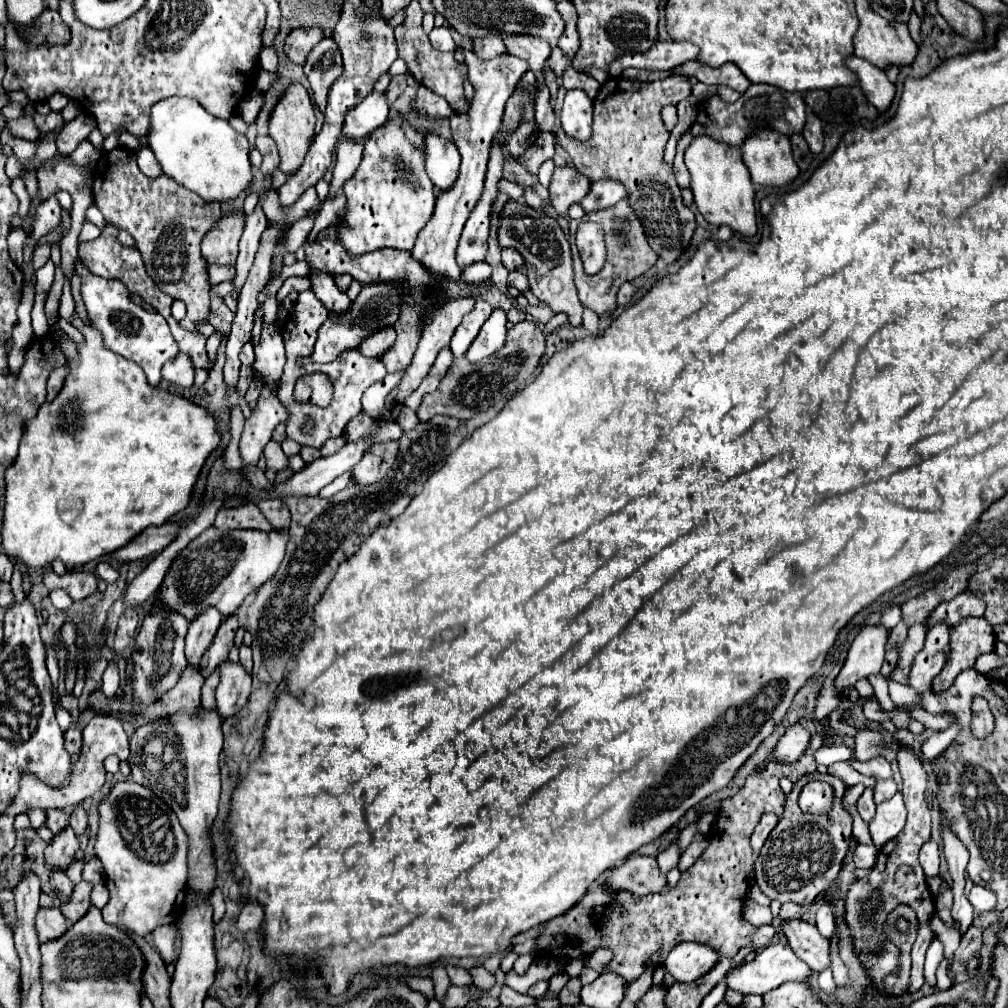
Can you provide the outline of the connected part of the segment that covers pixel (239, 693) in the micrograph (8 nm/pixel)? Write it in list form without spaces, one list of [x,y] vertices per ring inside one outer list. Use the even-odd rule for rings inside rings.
[[[226,662],[220,666],[220,684],[216,688],[216,704],[220,718],[240,712],[250,698],[250,674],[242,664]]]

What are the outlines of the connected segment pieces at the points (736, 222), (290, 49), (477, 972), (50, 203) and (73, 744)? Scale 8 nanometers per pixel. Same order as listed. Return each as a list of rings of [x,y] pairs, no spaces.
[[[698,136],[686,150],[686,166],[692,176],[694,204],[712,226],[730,226],[736,234],[752,238],[758,230],[756,226],[756,206],[754,206],[754,186],[750,182],[750,172],[740,156],[740,148],[716,142],[708,136]]]
[[[314,26],[314,28],[296,28],[290,32],[290,36],[286,38],[286,54],[292,62],[296,64],[304,64],[308,52],[324,38],[324,30],[320,26]]]
[[[476,966],[476,968],[470,968],[468,970],[468,974],[472,976],[472,984],[474,986],[480,986],[480,988],[492,988],[494,986],[494,982],[496,982],[496,978],[488,972],[488,970],[484,970],[482,966]]]
[[[56,196],[46,198],[46,200],[36,208],[32,238],[38,240],[38,238],[42,238],[44,234],[48,234],[54,226],[58,226],[58,224],[60,224],[60,214],[62,214],[62,208],[60,208]]]
[[[78,724],[70,726],[70,730],[64,734],[64,740],[66,740],[66,750],[70,754],[76,754],[80,750],[80,746],[82,746],[82,734],[80,734]]]

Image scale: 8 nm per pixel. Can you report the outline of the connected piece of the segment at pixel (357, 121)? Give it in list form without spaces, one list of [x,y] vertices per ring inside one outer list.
[[[372,90],[368,98],[364,98],[356,108],[346,114],[344,122],[344,136],[350,140],[366,138],[374,128],[382,126],[388,120],[388,102],[386,92]]]

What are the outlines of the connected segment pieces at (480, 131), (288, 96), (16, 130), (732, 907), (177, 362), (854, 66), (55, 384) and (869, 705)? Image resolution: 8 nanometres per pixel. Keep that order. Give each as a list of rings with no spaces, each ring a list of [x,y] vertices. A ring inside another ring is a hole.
[[[459,47],[456,49],[460,49],[464,55],[465,64],[468,66],[468,78],[470,78],[470,84],[474,86],[474,98],[472,98],[470,110],[466,114],[450,116],[452,140],[462,154],[460,176],[450,190],[440,192],[440,196],[436,200],[434,216],[422,228],[422,232],[418,234],[416,244],[412,248],[412,256],[416,256],[416,260],[420,260],[420,264],[426,264],[424,268],[428,268],[428,272],[432,272],[432,276],[436,276],[436,280],[460,280],[460,268],[456,266],[456,258],[454,258],[458,238],[460,238],[460,232],[462,232],[464,222],[468,220],[472,208],[480,200],[480,194],[484,188],[482,182],[486,176],[488,152],[492,146],[492,138],[500,128],[506,100],[512,96],[516,84],[520,82],[520,76],[524,76],[524,72],[528,72],[528,62],[524,62],[516,56],[510,56],[510,54],[504,54],[504,56],[498,56],[498,58],[492,58],[486,62],[486,60],[479,61],[479,58],[467,49]]]
[[[292,84],[286,94],[282,96],[282,100],[276,104],[272,118],[270,118],[270,136],[274,138],[278,152],[280,152],[280,170],[288,176],[292,176],[292,172],[296,172],[296,168],[300,168],[300,164],[304,162],[306,152],[310,150],[312,142],[314,142],[314,108],[310,102],[310,96],[306,92],[306,88],[302,88],[300,84]]]
[[[26,106],[24,110],[26,110],[26,114],[24,114],[20,120],[8,120],[8,122],[6,122],[6,128],[10,128],[12,134],[18,136],[18,138],[36,140],[40,134],[38,134],[38,128],[34,126],[34,120],[32,120],[34,108],[32,108],[32,106]]]
[[[806,750],[804,756],[800,756],[800,760],[794,764],[776,764],[772,760],[764,770],[750,774],[736,796],[722,800],[716,824],[708,834],[708,848],[700,860],[680,876],[674,888],[666,884],[658,894],[648,894],[642,900],[630,900],[628,890],[608,892],[606,882],[596,880],[596,886],[590,888],[572,910],[544,924],[536,936],[536,948],[532,950],[532,956],[546,952],[548,956],[568,962],[586,958],[598,948],[610,948],[614,956],[608,964],[608,970],[618,972],[628,982],[636,980],[656,954],[660,954],[662,964],[668,952],[686,940],[708,944],[722,956],[736,956],[736,952],[750,944],[754,930],[754,926],[742,918],[742,906],[748,892],[746,878],[754,864],[750,836],[762,814],[782,812],[786,796],[780,790],[778,780],[782,776],[800,780],[814,770],[816,762],[812,758],[812,750]]]
[[[178,354],[174,360],[166,362],[162,366],[162,378],[172,382],[172,384],[178,384],[178,386],[184,386],[184,388],[190,388],[194,384],[194,364],[190,360],[188,354]]]
[[[850,56],[846,60],[846,64],[850,70],[856,72],[858,84],[864,90],[868,102],[872,102],[880,112],[886,112],[894,100],[896,86],[886,78],[884,70],[876,68],[874,64],[870,64],[858,56]]]
[[[64,366],[50,372],[50,376],[48,376],[48,394],[46,394],[46,402],[52,402],[52,400],[56,398],[56,394],[60,392],[60,388],[62,388],[62,384],[64,384],[66,374],[68,374],[68,368],[64,368]]]
[[[866,700],[864,702],[864,716],[868,720],[874,720],[874,722],[882,722],[882,720],[890,720],[892,718],[888,712],[884,712],[880,708],[880,704],[876,700]]]

